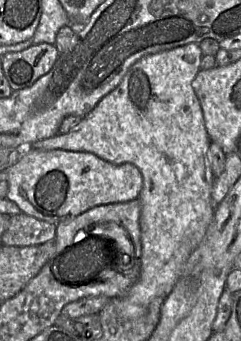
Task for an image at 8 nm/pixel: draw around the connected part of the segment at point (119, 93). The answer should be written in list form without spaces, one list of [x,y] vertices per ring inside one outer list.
[[[196,43],[142,57],[129,68],[121,83],[83,116],[76,128],[68,133],[58,133],[34,142],[29,147],[37,150],[89,152],[112,164],[131,163],[141,172],[143,186],[138,196],[141,205],[140,276],[123,297],[112,298],[119,315],[129,321],[143,317],[156,298],[161,298],[163,302],[169,295],[214,218],[216,206],[212,202],[211,192],[215,177],[208,160],[211,140],[205,127],[201,105],[192,86],[201,70],[202,57]]]

